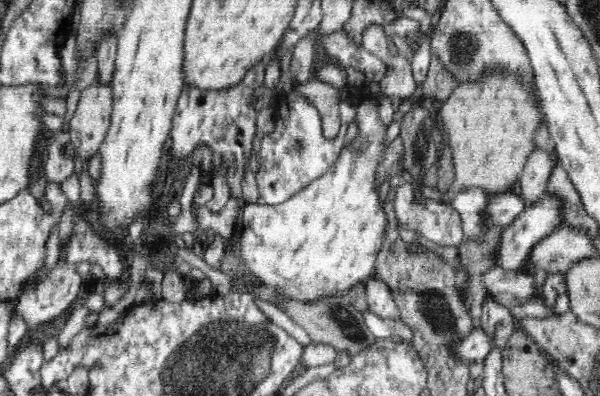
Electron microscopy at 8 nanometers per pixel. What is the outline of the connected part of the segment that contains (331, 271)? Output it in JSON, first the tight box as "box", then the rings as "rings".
{"box":[232,98,388,306],"rings":[[[362,98],[359,104],[355,107],[356,119],[358,126],[358,133],[354,140],[341,149],[341,154],[338,155],[337,160],[334,161],[334,165],[329,170],[325,171],[324,175],[315,179],[312,183],[309,183],[304,189],[298,191],[296,195],[293,195],[290,199],[287,199],[284,203],[280,203],[275,206],[268,204],[261,205],[254,203],[245,203],[241,209],[241,217],[239,219],[238,229],[236,231],[235,243],[238,244],[238,250],[240,250],[240,258],[244,260],[244,267],[240,267],[236,273],[232,273],[232,277],[240,278],[245,281],[249,287],[253,288],[253,293],[277,306],[277,303],[282,298],[292,298],[294,300],[300,300],[307,302],[319,297],[332,297],[338,294],[346,294],[353,285],[356,285],[359,281],[365,281],[373,276],[374,267],[376,263],[376,257],[380,253],[382,243],[384,242],[384,234],[387,231],[388,218],[386,218],[386,212],[384,208],[380,206],[382,201],[380,200],[380,193],[376,190],[376,171],[386,155],[386,146],[384,146],[384,139],[386,139],[386,127],[380,119],[378,114],[378,103],[374,98]]]}

